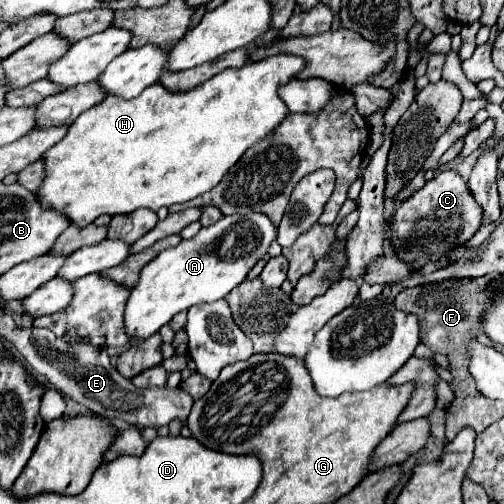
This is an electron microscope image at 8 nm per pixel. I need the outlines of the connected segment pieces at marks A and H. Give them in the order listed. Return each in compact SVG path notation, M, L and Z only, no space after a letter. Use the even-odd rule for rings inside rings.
M249 214L253 218L253 240L251 240L251 254L239 256L237 260L225 260L217 256L217 248L221 240L239 224L245 222L245 216L223 216L217 224L209 228L201 228L197 236L191 240L181 240L175 248L163 250L151 264L147 264L141 272L139 284L135 284L127 308L125 308L125 328L129 336L149 338L155 334L163 324L167 324L177 312L187 310L195 304L215 302L225 298L235 286L239 286L249 270L267 254L273 240L277 240L277 226L265 214Z
M275 54L243 68L227 68L187 92L171 92L161 84L153 84L131 100L107 96L101 104L83 112L69 128L69 134L45 152L47 178L37 192L41 204L63 210L71 222L83 226L101 214L129 214L137 208L157 212L161 206L187 202L209 192L247 148L261 142L287 118L289 110L279 98L279 86L295 78L305 64L301 56Z

